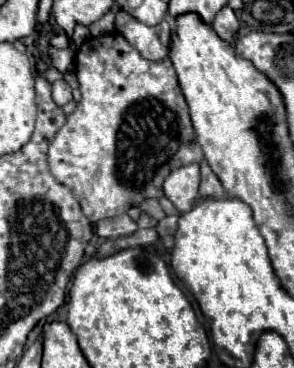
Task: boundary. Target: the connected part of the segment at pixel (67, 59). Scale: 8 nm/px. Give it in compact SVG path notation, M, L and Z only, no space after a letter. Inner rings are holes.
M50 47L48 49L48 57L50 57L50 63L52 67L56 67L60 73L66 73L66 71L72 71L74 69L74 51L68 47L68 49L56 49L56 47Z

